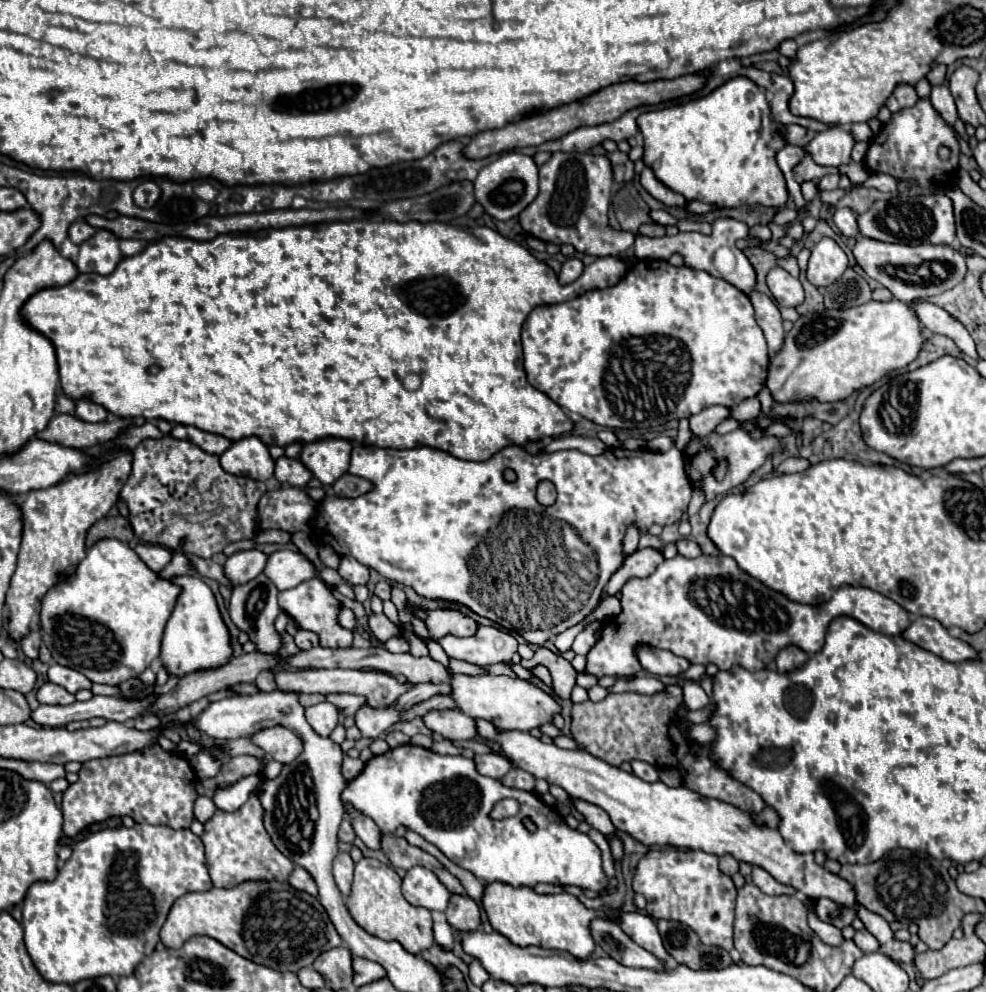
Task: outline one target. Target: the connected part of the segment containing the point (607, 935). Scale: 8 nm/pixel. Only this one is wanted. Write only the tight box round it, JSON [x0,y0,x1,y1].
[590,919,668,969]

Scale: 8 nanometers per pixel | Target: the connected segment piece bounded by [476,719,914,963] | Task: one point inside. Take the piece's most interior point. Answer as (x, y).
(654, 814)

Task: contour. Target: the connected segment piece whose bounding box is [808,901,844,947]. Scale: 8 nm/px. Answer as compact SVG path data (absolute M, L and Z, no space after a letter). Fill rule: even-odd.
M812 901L812 905L810 905L810 909L808 909L808 925L810 925L812 931L814 931L824 943L828 943L828 945L834 945L834 947L836 947L836 945L840 945L840 943L844 941L842 931L840 931L838 927L820 921L818 915L814 915L814 901Z

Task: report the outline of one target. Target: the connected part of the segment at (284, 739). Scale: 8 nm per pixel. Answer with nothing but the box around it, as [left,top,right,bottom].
[252,725,302,763]

